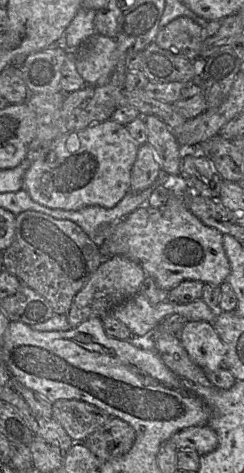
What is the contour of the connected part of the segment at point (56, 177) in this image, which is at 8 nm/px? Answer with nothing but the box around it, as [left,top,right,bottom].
[22,118,138,209]

